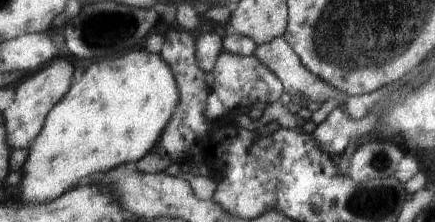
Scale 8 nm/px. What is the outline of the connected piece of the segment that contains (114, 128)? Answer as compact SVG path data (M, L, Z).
M145 49L132 51L118 59L102 59L92 63L84 73L84 77L70 87L70 91L55 106L44 121L44 126L36 140L30 146L28 158L21 171L24 173L18 205L32 203L49 203L65 195L70 187L74 187L80 179L96 173L110 171L120 163L140 161L156 143L158 133L166 123L171 123L176 110L181 106L181 88L174 69L159 54Z

